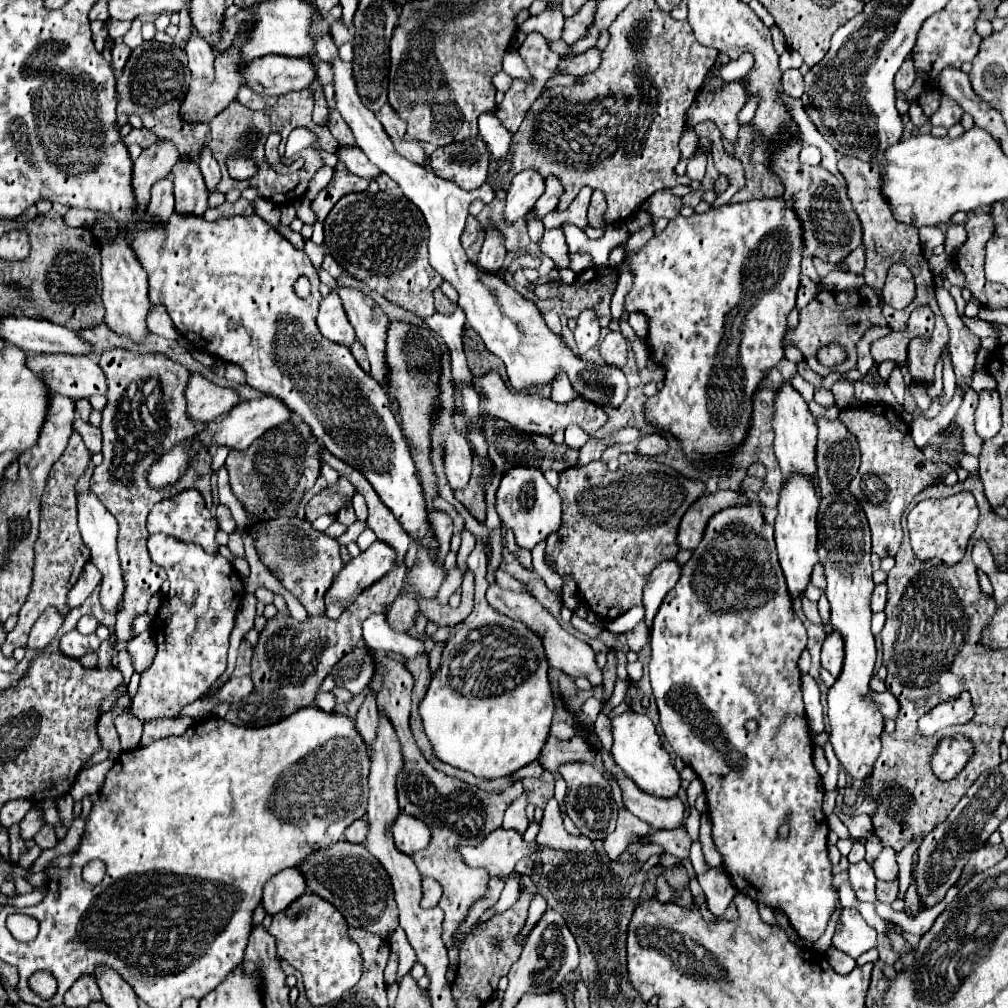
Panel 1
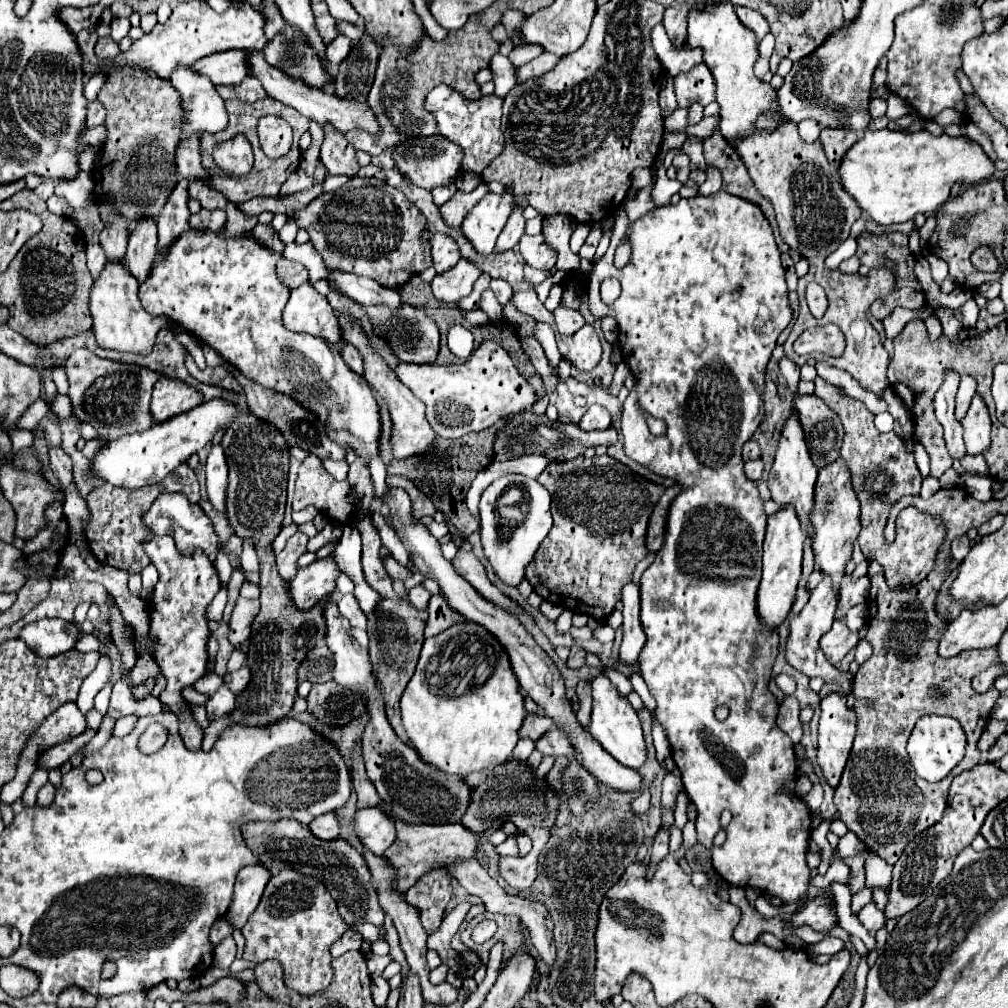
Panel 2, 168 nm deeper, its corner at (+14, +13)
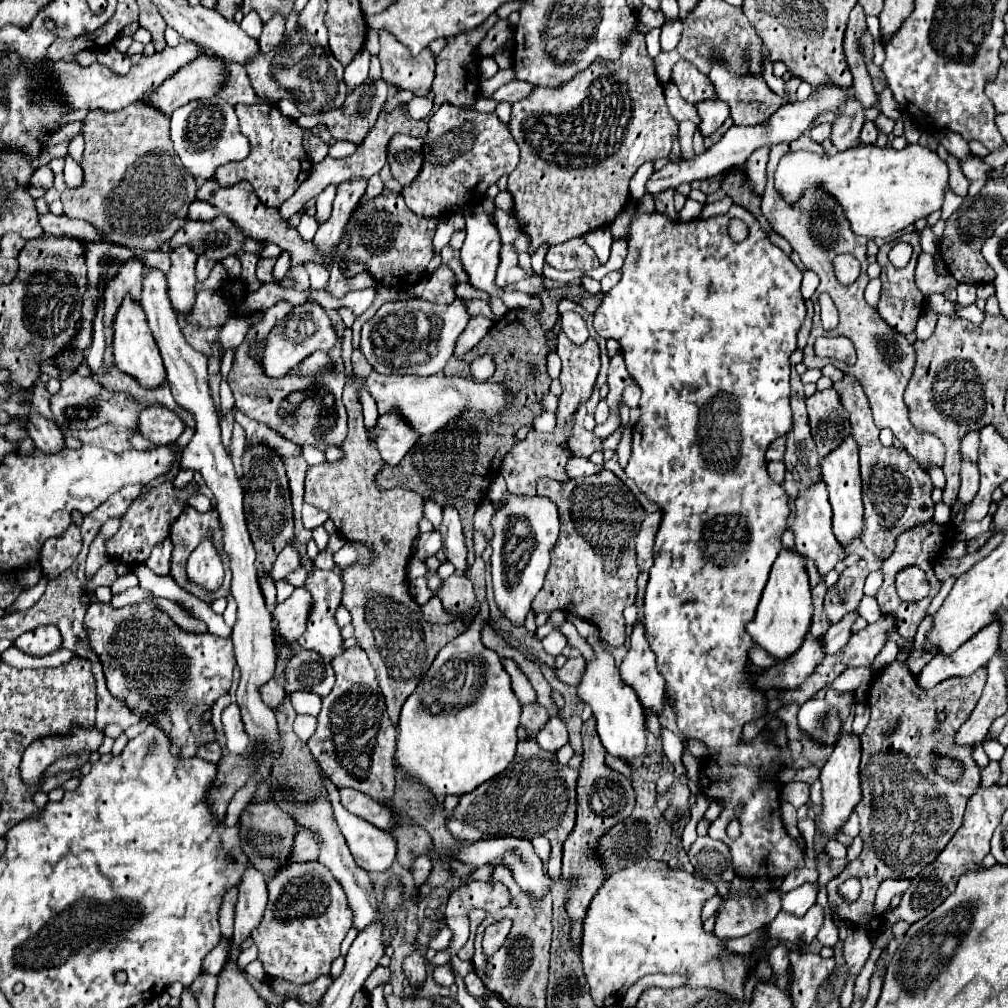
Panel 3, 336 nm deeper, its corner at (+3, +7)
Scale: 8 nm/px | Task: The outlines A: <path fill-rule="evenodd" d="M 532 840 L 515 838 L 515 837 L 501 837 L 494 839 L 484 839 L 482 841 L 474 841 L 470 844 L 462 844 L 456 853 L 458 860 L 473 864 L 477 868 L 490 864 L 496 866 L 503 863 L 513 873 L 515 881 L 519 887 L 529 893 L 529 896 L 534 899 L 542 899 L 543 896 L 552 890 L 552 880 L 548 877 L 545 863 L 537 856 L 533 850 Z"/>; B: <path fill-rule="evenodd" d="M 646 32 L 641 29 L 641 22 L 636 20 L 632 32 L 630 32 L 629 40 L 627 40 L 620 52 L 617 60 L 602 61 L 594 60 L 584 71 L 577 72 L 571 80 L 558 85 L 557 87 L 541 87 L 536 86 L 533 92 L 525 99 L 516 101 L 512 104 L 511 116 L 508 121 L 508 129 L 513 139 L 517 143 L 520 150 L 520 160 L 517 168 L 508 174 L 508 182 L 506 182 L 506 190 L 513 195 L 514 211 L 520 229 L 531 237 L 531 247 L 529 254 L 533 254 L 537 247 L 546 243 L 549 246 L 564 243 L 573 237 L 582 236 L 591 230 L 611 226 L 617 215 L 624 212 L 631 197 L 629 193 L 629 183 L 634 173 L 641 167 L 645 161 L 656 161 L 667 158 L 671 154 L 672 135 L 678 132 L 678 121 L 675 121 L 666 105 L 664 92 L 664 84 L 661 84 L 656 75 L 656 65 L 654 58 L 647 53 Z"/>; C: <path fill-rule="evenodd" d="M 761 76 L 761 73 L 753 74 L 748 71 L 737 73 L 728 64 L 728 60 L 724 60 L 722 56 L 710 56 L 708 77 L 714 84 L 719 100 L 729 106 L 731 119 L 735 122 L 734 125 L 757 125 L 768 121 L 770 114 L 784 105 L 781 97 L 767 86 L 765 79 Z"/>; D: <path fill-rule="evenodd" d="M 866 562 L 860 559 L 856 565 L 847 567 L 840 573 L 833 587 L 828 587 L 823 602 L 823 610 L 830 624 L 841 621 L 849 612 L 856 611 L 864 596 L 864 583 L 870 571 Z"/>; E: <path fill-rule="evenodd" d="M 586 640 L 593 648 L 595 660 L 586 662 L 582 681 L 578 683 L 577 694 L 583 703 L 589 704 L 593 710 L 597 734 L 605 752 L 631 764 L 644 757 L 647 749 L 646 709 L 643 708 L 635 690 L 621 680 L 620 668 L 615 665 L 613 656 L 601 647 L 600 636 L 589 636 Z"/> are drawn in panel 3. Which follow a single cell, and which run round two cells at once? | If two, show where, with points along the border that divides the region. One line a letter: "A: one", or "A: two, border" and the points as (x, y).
A: one
B: one
C: one
D: one
E: one

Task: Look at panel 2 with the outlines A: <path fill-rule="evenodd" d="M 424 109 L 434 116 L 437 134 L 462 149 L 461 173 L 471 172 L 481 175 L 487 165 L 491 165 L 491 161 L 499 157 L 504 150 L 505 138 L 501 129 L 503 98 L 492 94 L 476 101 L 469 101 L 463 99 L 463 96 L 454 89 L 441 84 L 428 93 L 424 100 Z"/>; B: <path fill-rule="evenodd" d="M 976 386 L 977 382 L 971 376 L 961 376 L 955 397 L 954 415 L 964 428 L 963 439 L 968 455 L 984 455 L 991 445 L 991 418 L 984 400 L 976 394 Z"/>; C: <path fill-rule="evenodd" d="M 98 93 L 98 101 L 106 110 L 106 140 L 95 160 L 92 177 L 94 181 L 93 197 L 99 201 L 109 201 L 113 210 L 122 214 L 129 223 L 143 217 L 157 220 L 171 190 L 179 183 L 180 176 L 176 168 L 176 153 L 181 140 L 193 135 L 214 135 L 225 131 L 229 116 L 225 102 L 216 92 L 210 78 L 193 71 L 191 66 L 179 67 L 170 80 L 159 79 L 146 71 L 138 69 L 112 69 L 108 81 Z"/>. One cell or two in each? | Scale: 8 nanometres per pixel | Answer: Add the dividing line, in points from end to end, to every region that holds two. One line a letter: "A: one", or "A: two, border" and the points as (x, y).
A: one
B: two, border (975, 393), (968, 407), (961, 421)
C: two, border (170, 80), (171, 85), (179, 94), (179, 104), (183, 112), (178, 133), (180, 140)

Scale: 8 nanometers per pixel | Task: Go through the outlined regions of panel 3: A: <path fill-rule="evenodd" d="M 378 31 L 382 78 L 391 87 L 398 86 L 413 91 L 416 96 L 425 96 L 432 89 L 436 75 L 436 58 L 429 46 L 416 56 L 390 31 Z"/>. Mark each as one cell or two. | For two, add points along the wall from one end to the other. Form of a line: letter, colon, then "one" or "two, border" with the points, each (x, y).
A: one

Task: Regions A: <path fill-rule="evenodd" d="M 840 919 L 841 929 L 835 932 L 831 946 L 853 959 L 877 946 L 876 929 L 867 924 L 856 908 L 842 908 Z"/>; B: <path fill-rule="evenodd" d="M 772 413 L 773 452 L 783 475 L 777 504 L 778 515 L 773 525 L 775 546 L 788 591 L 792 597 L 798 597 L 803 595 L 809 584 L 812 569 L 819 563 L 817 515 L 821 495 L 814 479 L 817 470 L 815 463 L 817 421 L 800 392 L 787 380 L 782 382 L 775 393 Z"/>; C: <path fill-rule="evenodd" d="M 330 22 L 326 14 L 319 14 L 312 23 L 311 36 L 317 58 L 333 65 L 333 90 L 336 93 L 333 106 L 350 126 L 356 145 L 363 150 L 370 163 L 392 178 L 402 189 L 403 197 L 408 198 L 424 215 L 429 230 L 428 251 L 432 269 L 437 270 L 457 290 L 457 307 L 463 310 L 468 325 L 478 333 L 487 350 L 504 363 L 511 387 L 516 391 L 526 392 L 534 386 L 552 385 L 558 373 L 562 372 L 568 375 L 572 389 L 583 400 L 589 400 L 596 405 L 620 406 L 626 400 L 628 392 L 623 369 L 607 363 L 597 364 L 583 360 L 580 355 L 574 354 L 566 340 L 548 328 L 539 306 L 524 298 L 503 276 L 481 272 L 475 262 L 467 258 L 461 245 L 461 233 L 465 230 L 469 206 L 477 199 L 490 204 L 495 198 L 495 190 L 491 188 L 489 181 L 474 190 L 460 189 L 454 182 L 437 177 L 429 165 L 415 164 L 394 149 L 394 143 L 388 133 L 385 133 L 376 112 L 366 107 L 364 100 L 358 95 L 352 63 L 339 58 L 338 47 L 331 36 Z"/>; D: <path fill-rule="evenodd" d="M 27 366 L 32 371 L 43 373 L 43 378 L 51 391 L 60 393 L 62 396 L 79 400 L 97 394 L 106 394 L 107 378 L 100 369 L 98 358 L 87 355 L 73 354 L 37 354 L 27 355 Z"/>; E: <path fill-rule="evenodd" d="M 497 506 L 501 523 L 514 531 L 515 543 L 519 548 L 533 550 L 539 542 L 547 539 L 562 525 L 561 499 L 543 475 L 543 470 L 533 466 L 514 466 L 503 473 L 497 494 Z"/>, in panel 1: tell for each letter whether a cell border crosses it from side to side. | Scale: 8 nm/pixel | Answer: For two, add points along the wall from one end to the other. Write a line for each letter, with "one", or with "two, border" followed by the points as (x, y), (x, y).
A: one
B: two, border (813, 477), (808, 473), (794, 472), (783, 479)
C: one
D: one
E: one

